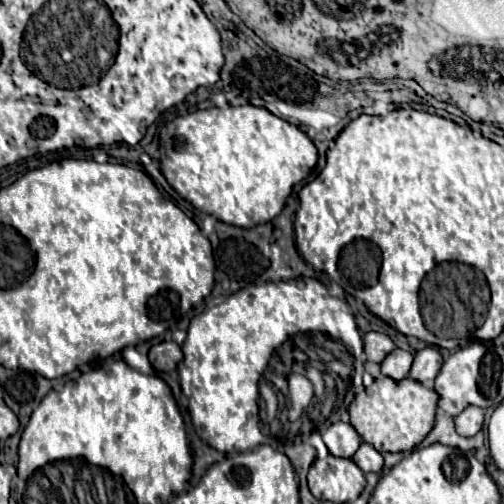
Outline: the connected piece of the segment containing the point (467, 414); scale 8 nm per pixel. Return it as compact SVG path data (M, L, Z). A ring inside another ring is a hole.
M469 405L461 415L455 417L455 427L457 427L457 433L463 437L471 437L479 433L483 427L483 409Z

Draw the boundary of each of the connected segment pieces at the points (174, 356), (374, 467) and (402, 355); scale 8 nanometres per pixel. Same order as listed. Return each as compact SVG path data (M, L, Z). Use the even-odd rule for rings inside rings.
M163 341L149 349L148 357L155 371L173 371L183 359L183 353L175 341Z
M361 443L361 447L357 449L357 453L351 457L359 469L363 469L363 473L369 471L381 471L383 469L383 457L377 449L373 449L369 443Z
M393 349L383 361L381 361L381 373L391 379L405 379L409 375L413 363L413 353L403 349Z

